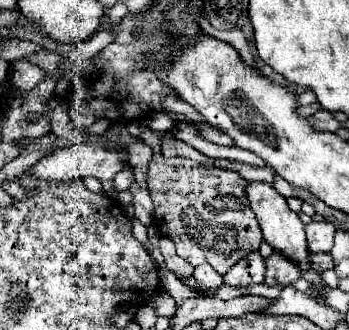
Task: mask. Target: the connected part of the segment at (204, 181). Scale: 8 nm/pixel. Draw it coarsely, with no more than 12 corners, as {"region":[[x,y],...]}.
{"region":[[157,152],[155,224],[225,274],[263,234],[237,172]]}

